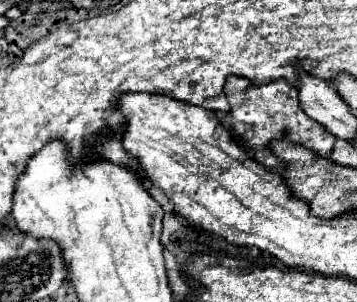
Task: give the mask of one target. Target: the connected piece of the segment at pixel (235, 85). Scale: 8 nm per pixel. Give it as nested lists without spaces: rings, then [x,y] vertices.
[[[228,77],[224,85],[224,93],[228,97],[230,111],[222,115],[222,123],[224,127],[232,129],[232,133],[240,137],[240,141],[250,145],[254,153],[266,149],[272,139],[286,139],[296,145],[308,147],[320,153],[322,157],[330,155],[336,137],[302,111],[300,101],[298,101],[298,89],[292,87],[286,79],[276,79],[266,85],[254,87],[244,77]]]

